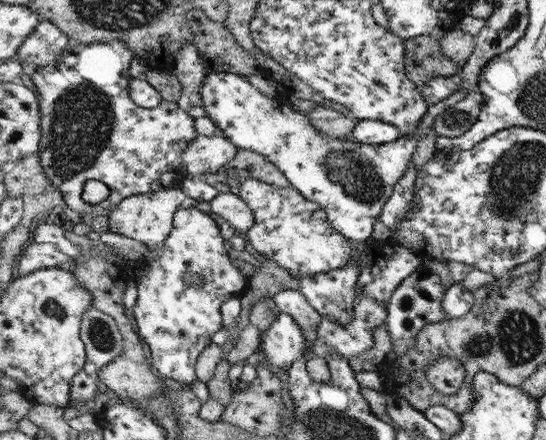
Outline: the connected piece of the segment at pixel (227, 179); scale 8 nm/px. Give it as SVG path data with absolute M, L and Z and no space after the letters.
M237 147L235 157L227 162L218 172L211 172L200 176L210 186L220 193L239 195L241 182L244 179L254 178L278 188L295 189L290 181L265 156L253 150L244 150Z

